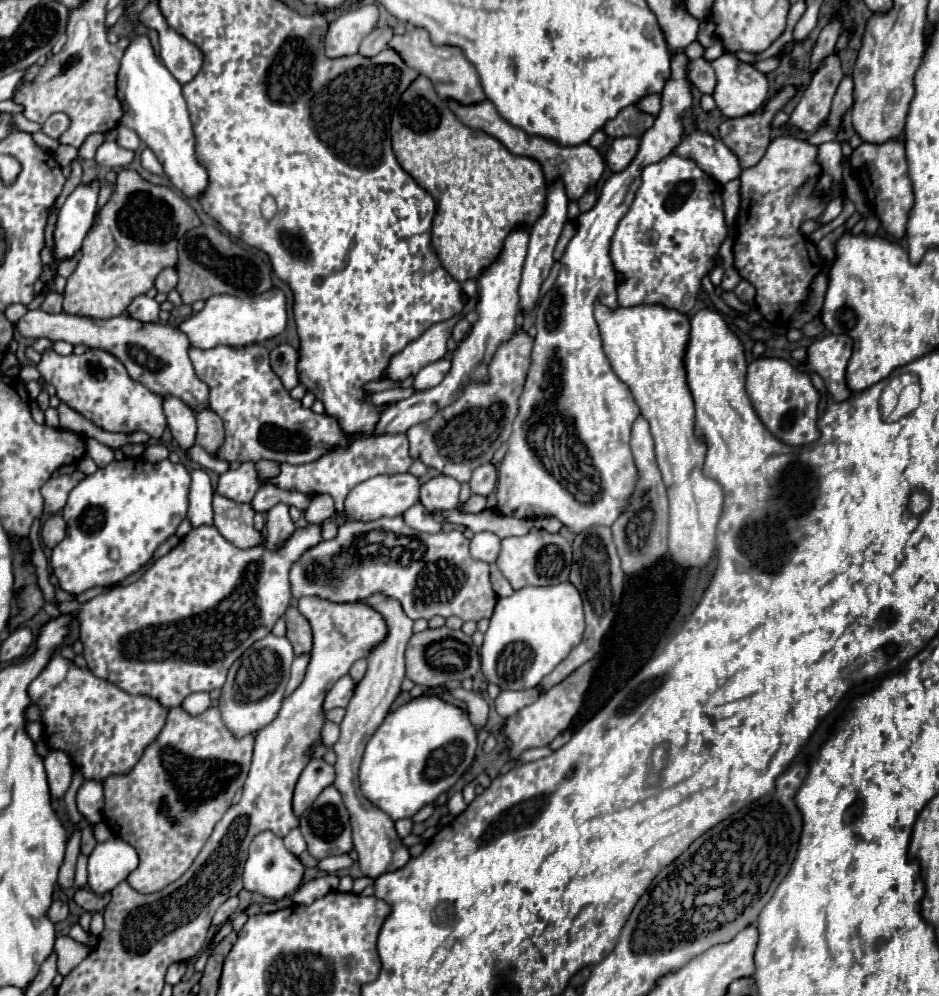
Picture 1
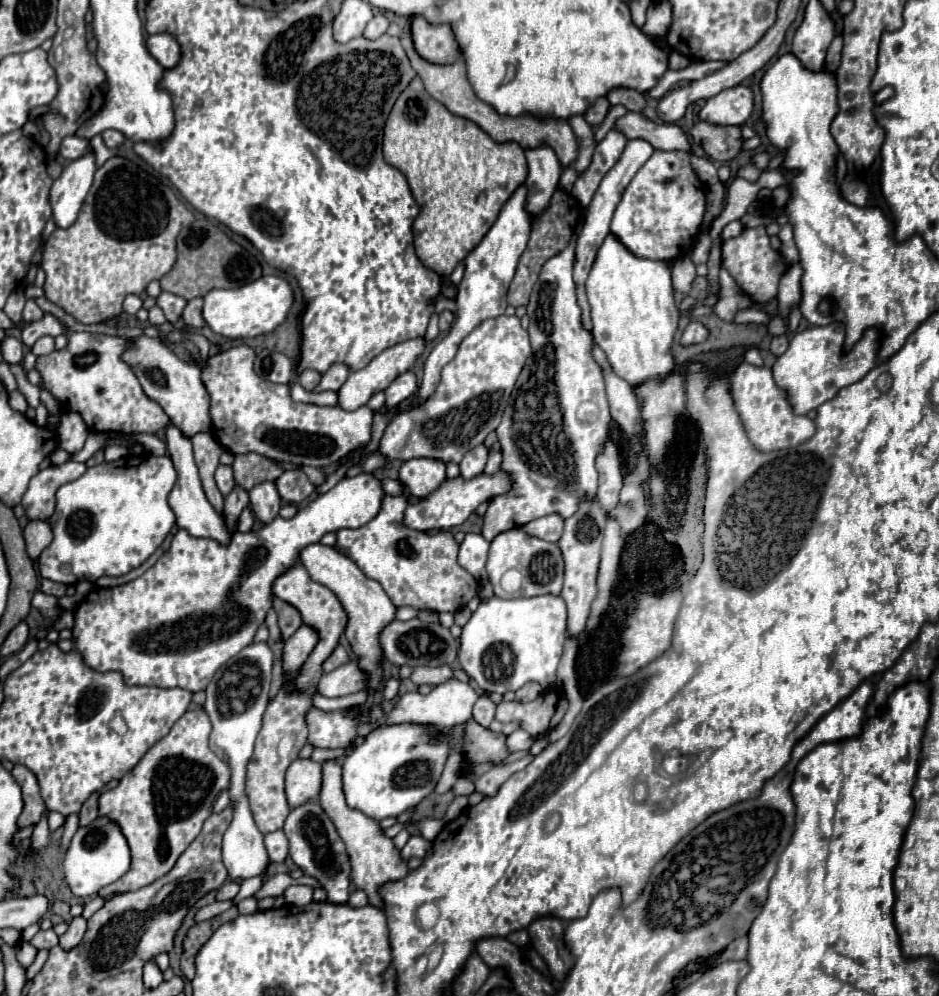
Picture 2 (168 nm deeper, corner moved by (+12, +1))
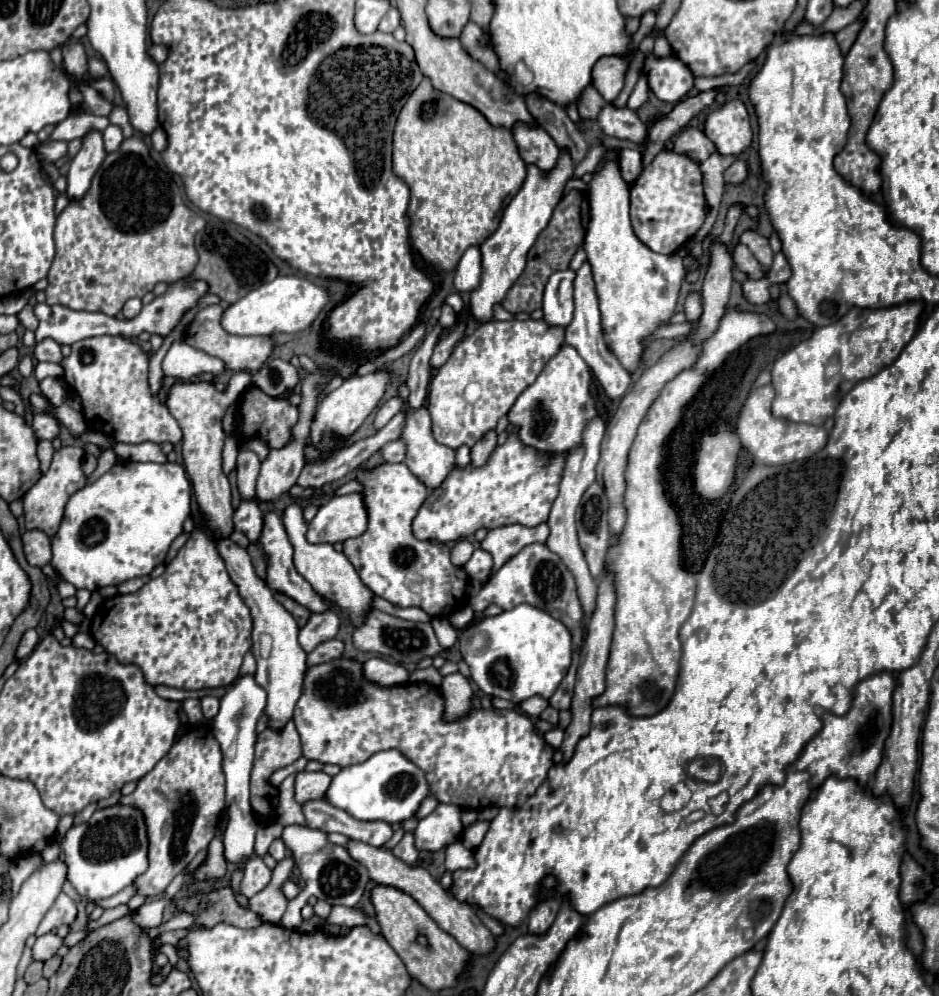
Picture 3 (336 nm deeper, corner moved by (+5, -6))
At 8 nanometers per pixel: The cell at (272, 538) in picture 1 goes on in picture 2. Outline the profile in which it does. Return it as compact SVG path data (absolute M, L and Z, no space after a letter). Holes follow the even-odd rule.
M263 481L255 485L249 491L249 497L251 497L251 511L255 513L257 519L261 519L263 523L271 523L271 519L277 517L281 507L281 497L275 487L275 481Z

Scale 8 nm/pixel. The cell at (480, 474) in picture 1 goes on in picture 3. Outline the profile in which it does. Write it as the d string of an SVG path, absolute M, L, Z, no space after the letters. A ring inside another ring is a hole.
M492 430L492 432L484 434L484 438L472 448L472 454L470 454L472 466L484 466L488 462L490 454L494 452L494 448L496 448L496 432Z

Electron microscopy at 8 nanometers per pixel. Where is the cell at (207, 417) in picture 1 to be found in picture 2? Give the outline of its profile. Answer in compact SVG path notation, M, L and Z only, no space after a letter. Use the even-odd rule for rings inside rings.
M199 433L193 439L193 453L195 453L195 463L199 467L199 475L201 475L201 483L203 483L203 491L209 499L209 503L213 505L213 509L223 515L223 495L219 493L213 473L219 465L219 457L225 451L225 447L221 443L215 441L215 437L211 433Z

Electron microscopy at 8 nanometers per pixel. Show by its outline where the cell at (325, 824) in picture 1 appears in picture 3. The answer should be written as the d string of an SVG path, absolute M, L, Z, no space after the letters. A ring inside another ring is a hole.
M292 824L292 826L284 828L282 840L284 840L286 848L290 850L290 856L294 858L294 862L296 862L296 866L300 870L300 878L304 882L304 888L302 888L302 892L294 900L290 900L288 910L282 916L282 920L280 920L280 926L296 930L302 924L300 910L302 910L302 906L306 904L306 900L310 896L326 900L332 906L356 906L360 902L362 892L364 892L366 884L370 882L368 870L360 862L350 858L346 848L332 844L324 830L310 828L306 824L304 826Z

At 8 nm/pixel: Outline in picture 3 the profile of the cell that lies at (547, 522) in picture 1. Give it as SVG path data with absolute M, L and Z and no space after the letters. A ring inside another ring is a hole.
M598 416L594 418L586 432L584 432L584 440L582 440L582 446L578 450L574 450L570 454L570 458L566 458L566 466L564 466L564 474L562 474L562 482L560 482L560 492L558 492L558 498L554 500L552 504L552 510L550 510L550 516L548 516L548 526L550 526L550 536L546 540L546 546L558 554L562 558L562 562L568 566L568 570L574 574L576 578L576 586L578 586L578 596L580 596L580 602L582 602L582 608L584 612L590 616L592 610L594 610L594 598L596 598L596 588L598 584L594 582L594 578L590 576L588 572L588 566L586 566L586 560L584 560L584 554L578 546L578 538L576 538L576 522L574 522L574 514L576 514L576 508L582 500L582 494L586 492L586 488L594 482L594 468L596 468L596 462L598 462L598 456L600 456L600 442L602 442L602 436L604 436L604 420Z

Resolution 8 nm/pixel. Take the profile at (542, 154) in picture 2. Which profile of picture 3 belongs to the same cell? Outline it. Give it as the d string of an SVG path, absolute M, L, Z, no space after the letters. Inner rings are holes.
M516 124L512 128L512 134L518 144L520 156L526 164L534 164L542 172L550 172L556 166L560 158L560 148L542 128L530 128L526 124Z

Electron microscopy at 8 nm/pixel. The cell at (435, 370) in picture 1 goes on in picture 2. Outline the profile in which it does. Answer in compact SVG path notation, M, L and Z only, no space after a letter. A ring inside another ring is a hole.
M407 371L407 373L399 375L399 377L385 389L385 405L387 405L389 409L393 409L393 407L397 407L399 401L403 401L403 399L415 395L415 391L417 391L417 377L415 377L415 373Z

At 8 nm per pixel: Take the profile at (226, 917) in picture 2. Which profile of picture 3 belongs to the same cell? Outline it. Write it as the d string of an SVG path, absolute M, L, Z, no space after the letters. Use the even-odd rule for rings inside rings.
M230 888L214 890L208 896L182 900L182 902L178 902L178 906L184 912L196 912L198 914L196 924L202 928L212 928L222 922L240 926L240 928L256 928L262 922L262 920L258 920L258 916L252 910L248 910L236 902Z

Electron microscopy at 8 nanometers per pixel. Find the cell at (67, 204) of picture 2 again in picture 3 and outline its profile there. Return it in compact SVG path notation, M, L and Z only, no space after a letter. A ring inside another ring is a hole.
M96 130L88 132L84 136L84 144L80 152L70 162L68 188L64 192L68 200L86 196L86 190L90 190L90 182L98 172L98 166L104 162L104 158L106 158L106 150L102 144L102 132Z

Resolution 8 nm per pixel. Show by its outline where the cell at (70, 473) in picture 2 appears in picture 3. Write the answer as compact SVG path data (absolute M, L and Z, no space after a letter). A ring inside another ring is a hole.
M64 446L54 452L50 470L22 498L28 530L38 528L38 530L44 530L48 536L54 536L58 532L68 498L86 484L86 476L82 472L82 458L84 458L84 450L78 446Z

